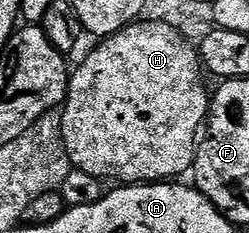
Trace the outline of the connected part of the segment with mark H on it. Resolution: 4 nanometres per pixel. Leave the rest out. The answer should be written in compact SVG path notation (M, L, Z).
M135 21L122 31L105 36L99 43L102 44L75 71L73 68L66 88L66 102L60 111L62 114L62 141L66 146L72 167L91 174L92 177L101 181L118 179L114 181L122 185L174 181L182 177L185 171L187 174L193 168L196 144L199 142L200 132L203 130L206 117L210 114L210 95L208 94L208 87L206 91L205 85L202 84L204 68L198 58L195 44L180 33L176 33L176 29L172 29L172 25L149 21Z

